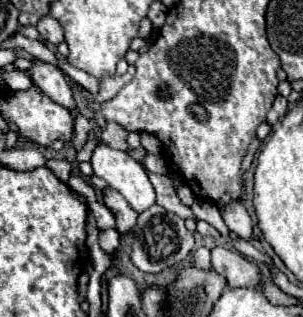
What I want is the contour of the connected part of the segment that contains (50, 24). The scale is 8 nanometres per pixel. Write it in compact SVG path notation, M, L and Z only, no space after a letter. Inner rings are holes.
M44 16L44 18L40 18L40 22L38 22L36 28L38 28L42 40L46 40L46 42L50 42L50 44L60 44L60 42L64 42L64 30L62 30L62 26L58 24L56 18Z

